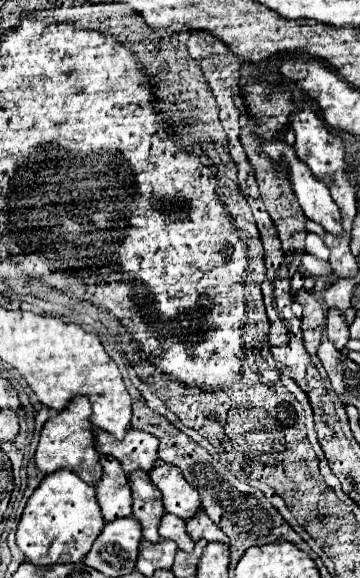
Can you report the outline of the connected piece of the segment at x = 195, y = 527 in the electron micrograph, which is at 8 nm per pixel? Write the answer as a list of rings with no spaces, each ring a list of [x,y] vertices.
[[[204,512],[196,514],[192,520],[186,520],[186,526],[188,526],[188,534],[194,542],[198,542],[202,538],[208,542],[224,542],[224,544],[230,542],[228,536],[224,532],[220,532],[220,528]]]

